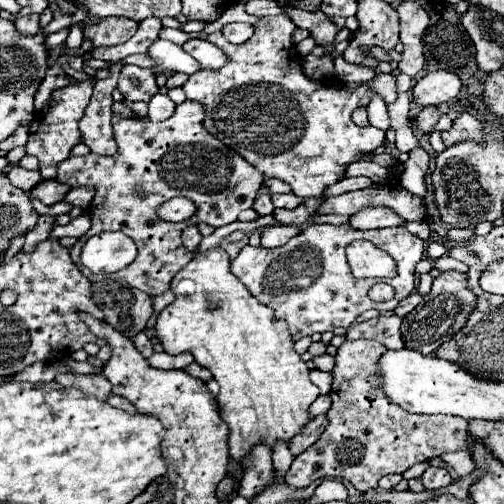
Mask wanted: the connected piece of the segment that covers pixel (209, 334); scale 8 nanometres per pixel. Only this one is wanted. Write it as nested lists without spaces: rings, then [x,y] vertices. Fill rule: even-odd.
[[[223,248],[199,252],[183,270],[175,274],[169,290],[175,294],[175,300],[157,316],[157,338],[161,340],[163,350],[169,354],[191,352],[195,362],[207,368],[217,380],[221,388],[221,398],[217,398],[217,404],[219,410],[225,412],[221,420],[229,426],[231,458],[241,464],[243,456],[249,454],[251,446],[255,446],[257,442],[289,442],[291,436],[299,434],[299,430],[309,422],[307,408],[319,396],[319,388],[309,380],[307,364],[293,350],[293,340],[287,324],[283,320],[277,320],[269,306],[261,306],[241,284],[241,280],[231,274],[227,252]]]

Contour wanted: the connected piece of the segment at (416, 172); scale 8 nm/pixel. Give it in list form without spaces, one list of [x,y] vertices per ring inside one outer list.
[[[417,148],[409,152],[409,158],[405,162],[405,170],[401,174],[401,186],[415,196],[425,196],[427,194],[427,172],[429,172],[429,156],[423,148]]]

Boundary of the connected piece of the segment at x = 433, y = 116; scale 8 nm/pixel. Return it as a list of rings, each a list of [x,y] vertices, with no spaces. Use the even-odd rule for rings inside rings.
[[[423,106],[421,112],[419,112],[419,116],[417,116],[419,130],[425,132],[425,134],[429,134],[429,132],[433,130],[433,124],[439,120],[439,116],[441,116],[441,114],[439,114],[437,106]]]

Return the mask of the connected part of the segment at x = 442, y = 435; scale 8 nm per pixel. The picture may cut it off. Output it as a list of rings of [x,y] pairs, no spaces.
[[[345,340],[335,358],[331,370],[331,408],[327,412],[329,424],[321,438],[301,452],[285,480],[299,488],[309,486],[315,480],[329,476],[347,478],[361,492],[377,488],[377,482],[385,474],[405,472],[409,466],[431,460],[445,452],[469,450],[467,420],[459,416],[427,416],[427,414],[409,414],[397,404],[391,404],[375,386],[373,372],[379,356],[385,352],[385,346],[373,340]]]

